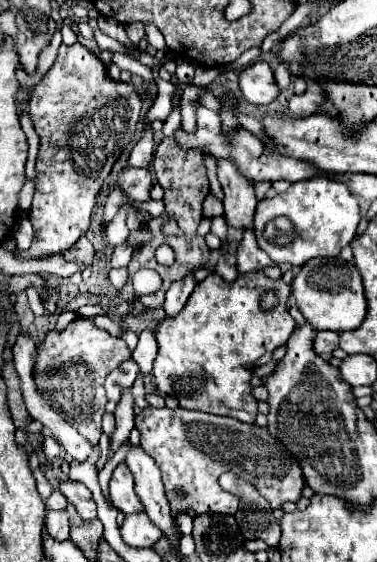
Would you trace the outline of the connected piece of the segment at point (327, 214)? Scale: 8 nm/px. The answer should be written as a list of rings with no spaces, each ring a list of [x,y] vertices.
[[[319,174],[309,180],[293,182],[291,188],[273,198],[257,204],[255,236],[257,244],[275,264],[291,264],[293,268],[305,266],[311,258],[335,258],[355,238],[361,220],[357,198],[345,184]]]

